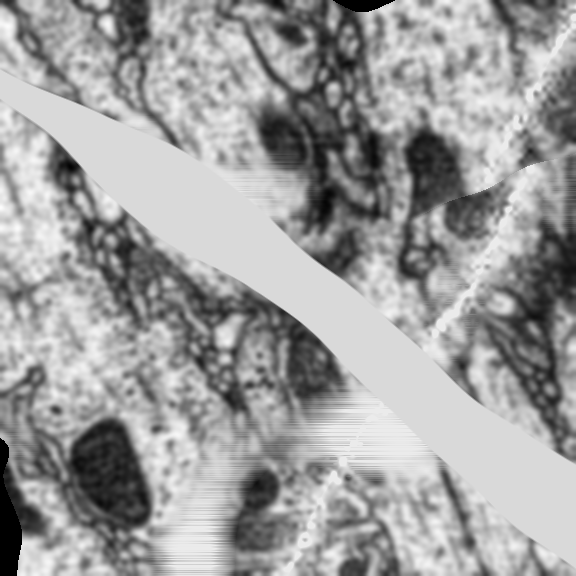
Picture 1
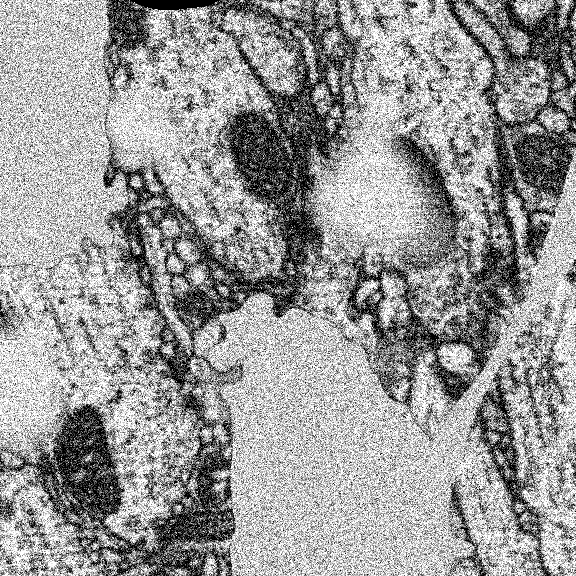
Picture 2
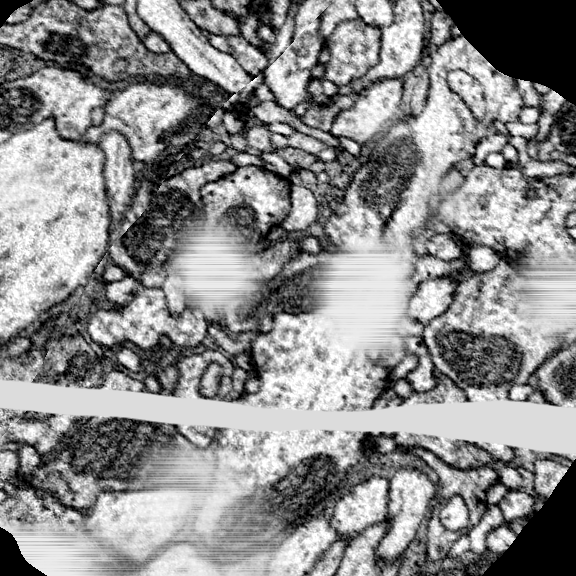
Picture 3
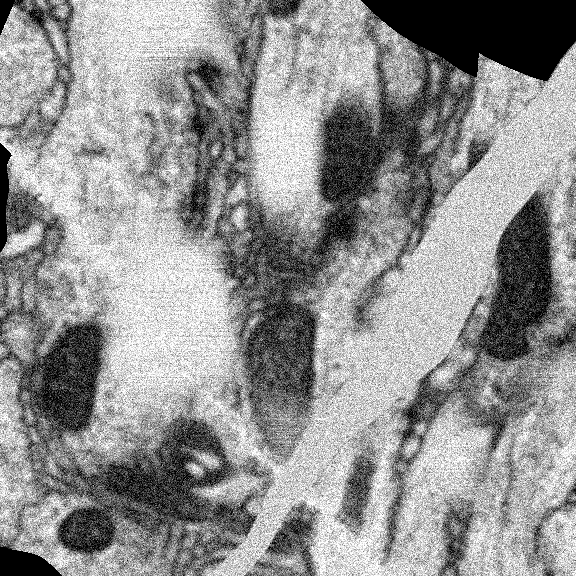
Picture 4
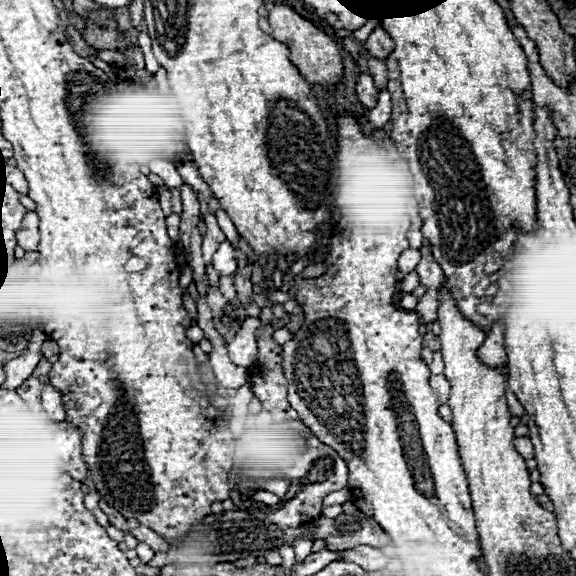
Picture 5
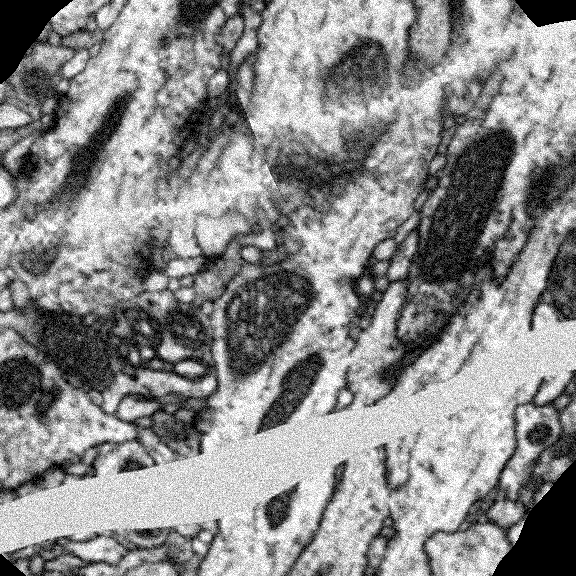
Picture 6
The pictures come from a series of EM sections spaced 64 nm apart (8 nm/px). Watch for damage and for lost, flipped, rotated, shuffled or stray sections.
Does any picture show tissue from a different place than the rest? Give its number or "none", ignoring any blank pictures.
3

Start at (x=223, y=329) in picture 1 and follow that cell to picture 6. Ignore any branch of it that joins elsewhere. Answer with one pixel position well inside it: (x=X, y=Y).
(x=212, y=238)

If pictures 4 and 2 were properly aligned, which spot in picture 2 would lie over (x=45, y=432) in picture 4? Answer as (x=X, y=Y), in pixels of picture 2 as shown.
(x=88, y=522)

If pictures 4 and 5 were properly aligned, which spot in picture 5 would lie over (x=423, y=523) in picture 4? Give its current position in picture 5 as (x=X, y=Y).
(x=489, y=456)

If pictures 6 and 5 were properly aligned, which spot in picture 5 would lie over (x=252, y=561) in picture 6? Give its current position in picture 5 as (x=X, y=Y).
(x=439, y=537)

